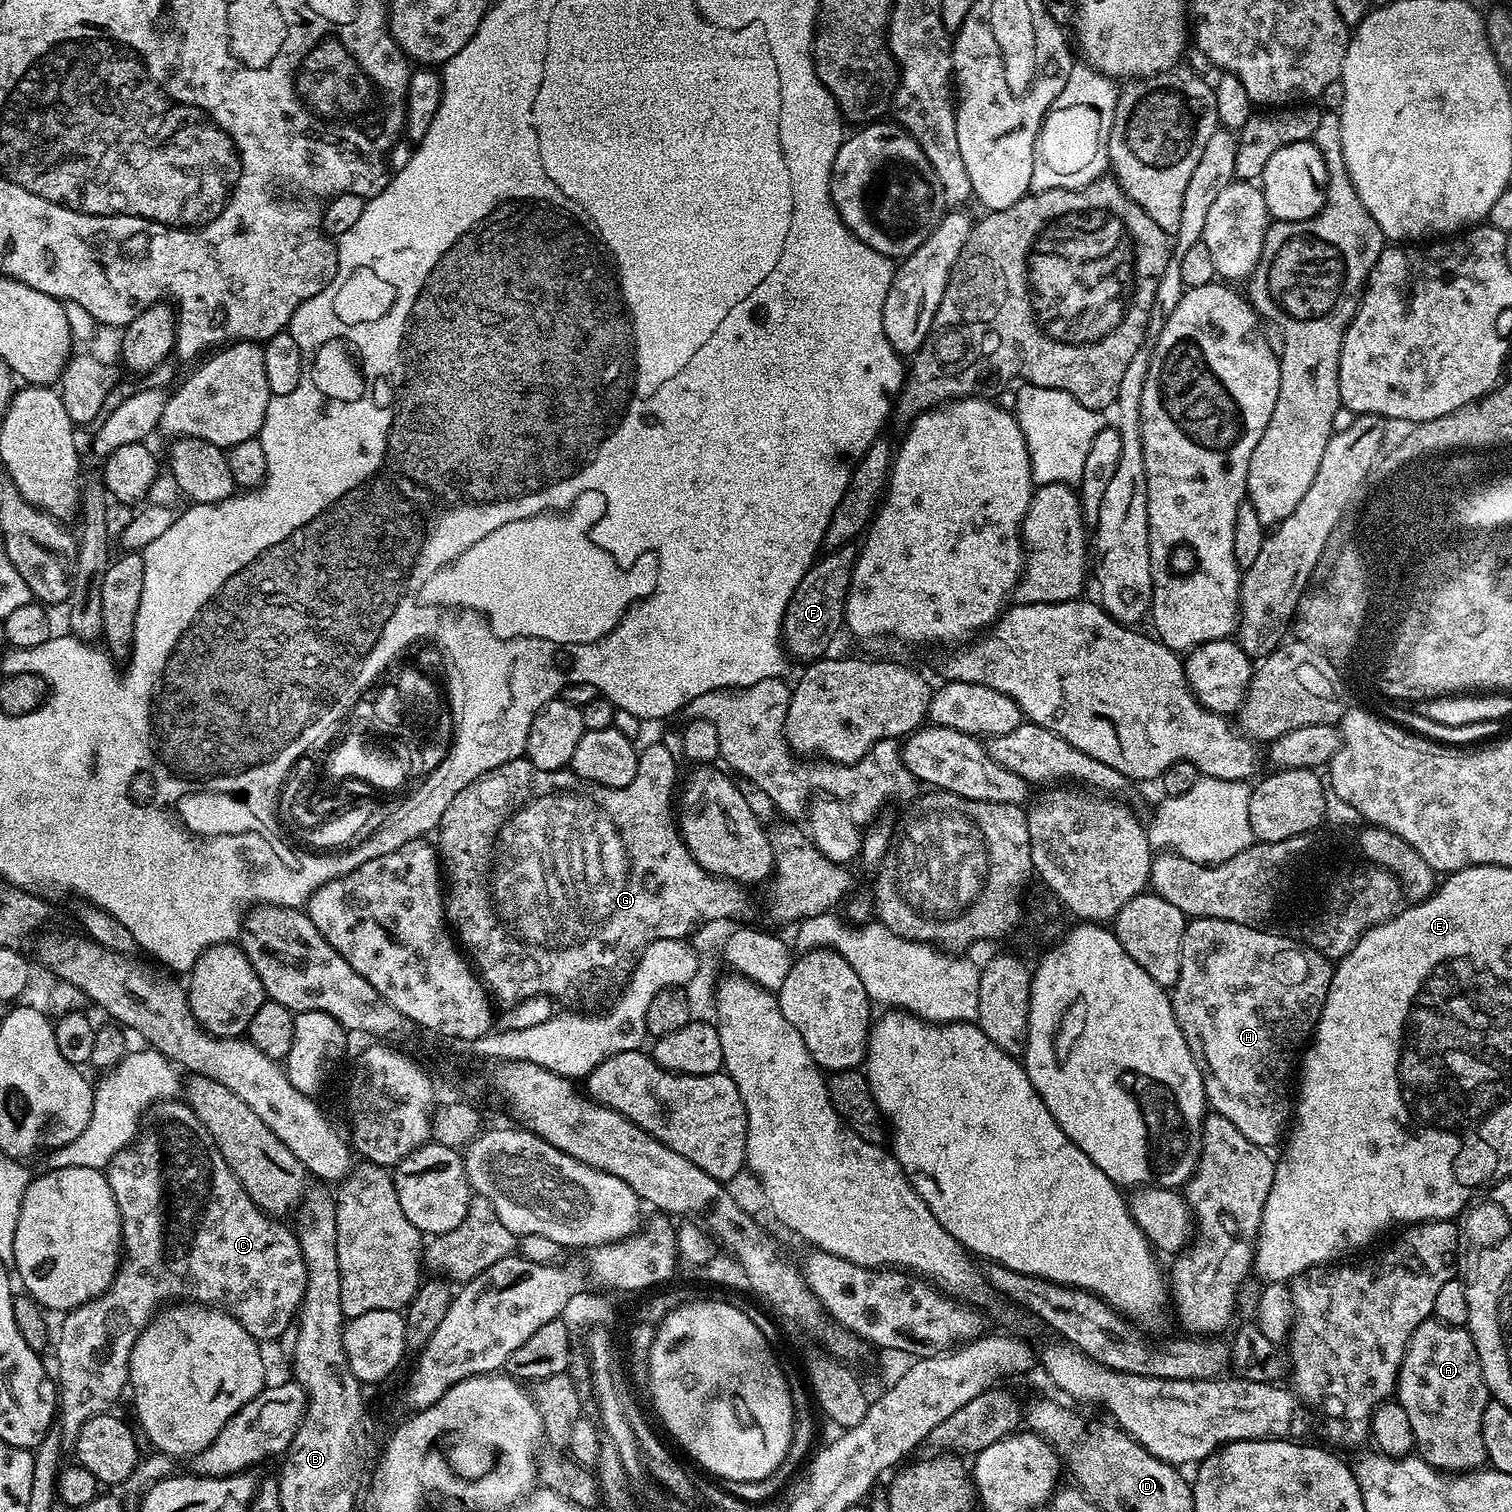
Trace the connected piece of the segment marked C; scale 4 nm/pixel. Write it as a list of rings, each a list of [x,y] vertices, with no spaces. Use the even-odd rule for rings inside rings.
[[[173,1098],[153,1104],[143,1121],[142,1131],[128,1147],[123,1148],[118,1154],[114,1154],[114,1158],[108,1163],[106,1175],[110,1182],[110,1190],[114,1190],[114,1202],[118,1202],[120,1221],[122,1222],[120,1269],[116,1271],[114,1282],[110,1282],[110,1286],[101,1296],[96,1296],[90,1302],[72,1309],[61,1319],[64,1321],[60,1324],[60,1337],[57,1340],[55,1337],[54,1340],[54,1348],[56,1344],[54,1379],[58,1385],[58,1427],[61,1434],[64,1435],[65,1445],[68,1446],[75,1445],[78,1430],[82,1430],[85,1422],[95,1416],[105,1415],[111,1409],[108,1407],[123,1392],[125,1395],[126,1389],[129,1387],[130,1350],[134,1350],[134,1342],[138,1342],[138,1338],[144,1333],[144,1329],[148,1327],[161,1306],[167,1305],[169,1302],[195,1302],[215,1306],[230,1313],[257,1342],[265,1342],[264,1340],[278,1339],[288,1327],[290,1327],[289,1329],[293,1327],[306,1290],[306,1270],[308,1267],[302,1258],[302,1250],[296,1239],[295,1231],[289,1225],[287,1228],[284,1222],[262,1211],[250,1198],[250,1194],[246,1194],[246,1190],[238,1182],[238,1178],[234,1178],[230,1166],[226,1166],[214,1138],[206,1130],[206,1126],[202,1126],[202,1122],[198,1122],[198,1118],[192,1113],[192,1109],[188,1107],[187,1103]]]

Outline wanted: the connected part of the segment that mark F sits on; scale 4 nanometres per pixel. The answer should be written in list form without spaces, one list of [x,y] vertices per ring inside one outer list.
[[[832,550],[824,555],[821,555],[819,559],[817,559],[810,570],[806,570],[802,582],[798,582],[798,586],[786,606],[786,614],[782,622],[782,643],[787,655],[789,657],[801,656],[804,662],[821,659],[821,657],[827,653],[824,651],[827,650],[828,643],[832,640],[832,635],[834,635],[839,628],[842,628],[844,624],[844,600],[848,596],[854,556],[853,553],[848,553],[848,550]]]

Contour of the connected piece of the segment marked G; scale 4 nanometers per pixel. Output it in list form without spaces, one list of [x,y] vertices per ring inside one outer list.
[[[652,744],[648,749],[643,749],[639,753],[637,776],[629,785],[621,788],[588,783],[571,770],[538,770],[538,766],[534,766],[527,758],[511,760],[470,782],[470,786],[466,786],[462,794],[456,795],[450,806],[446,806],[446,814],[442,814],[438,829],[438,855],[446,877],[446,919],[459,947],[466,953],[476,975],[487,988],[489,997],[501,1009],[510,1008],[535,996],[548,996],[556,1002],[565,1000],[568,1003],[565,1005],[575,1006],[580,1010],[595,1009],[592,1008],[595,1004],[603,1005],[628,983],[632,971],[636,969],[636,961],[640,959],[644,948],[650,946],[650,942],[658,942],[662,938],[683,940],[711,919],[736,920],[747,910],[745,889],[732,880],[724,880],[698,866],[698,862],[688,852],[684,839],[680,837],[678,824],[674,819],[674,792],[672,796],[672,787],[676,784],[677,756],[673,752],[664,744]]]

